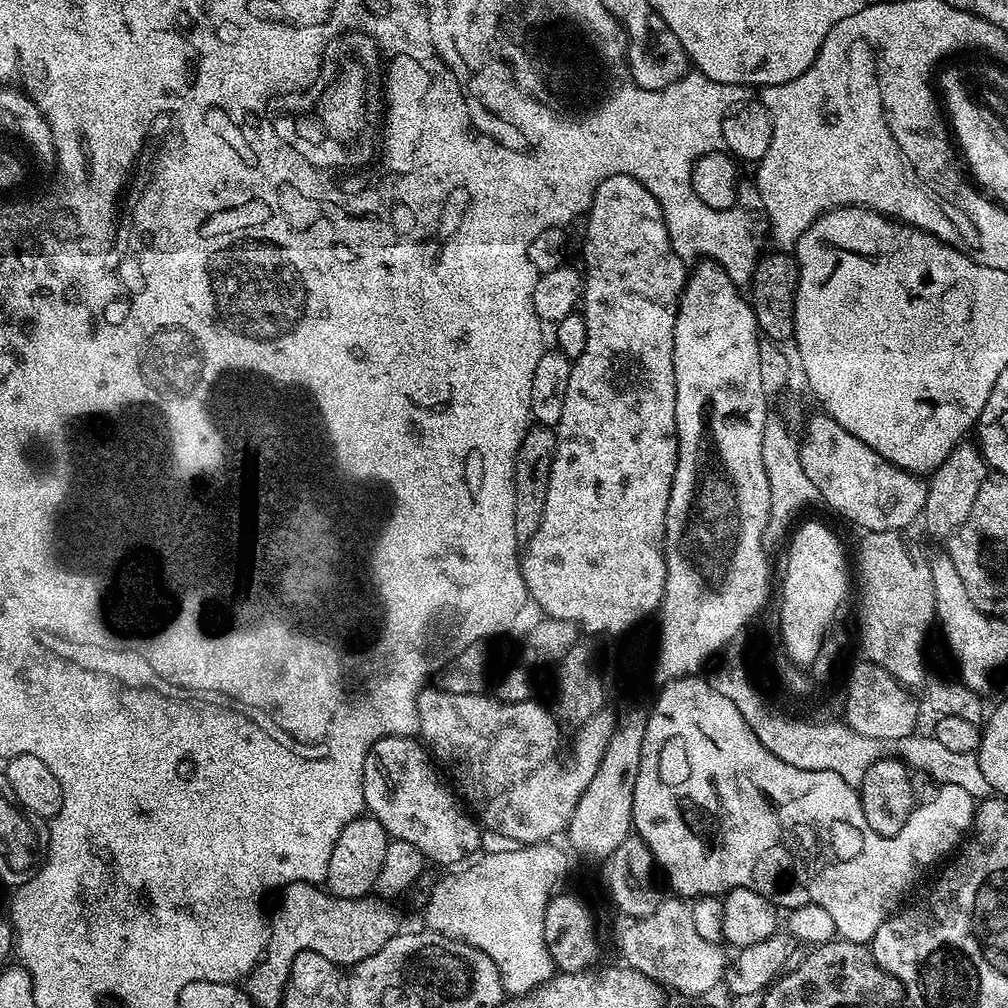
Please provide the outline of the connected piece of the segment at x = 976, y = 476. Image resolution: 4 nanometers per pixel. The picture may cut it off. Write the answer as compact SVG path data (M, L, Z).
M961 442L950 450L950 454L927 477L928 497L924 503L922 525L940 542L947 541L970 518L970 506L974 506L974 498L978 498L978 490L982 490L982 482L990 475L988 463L975 443Z

